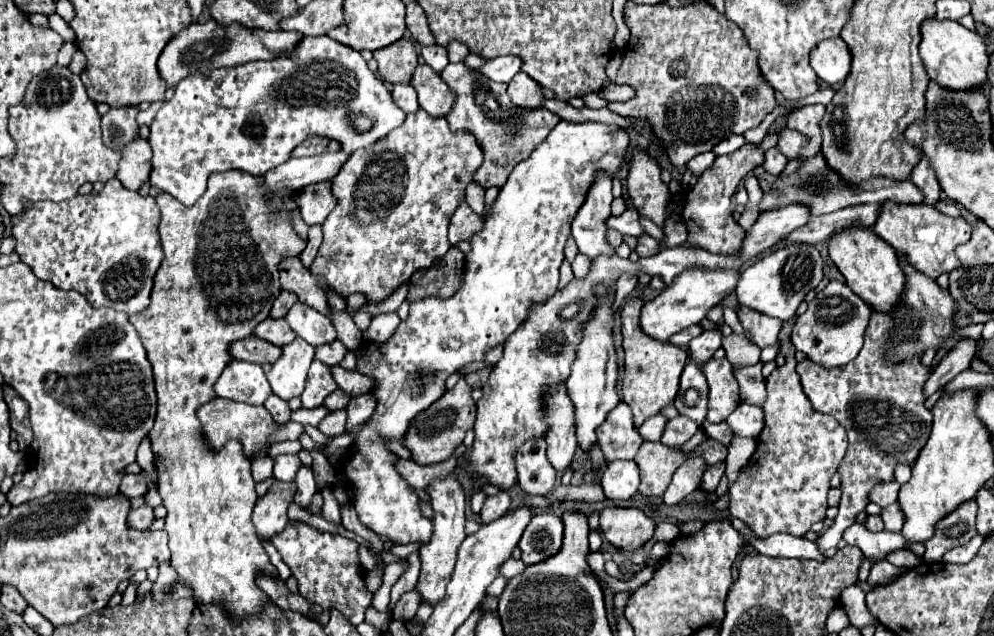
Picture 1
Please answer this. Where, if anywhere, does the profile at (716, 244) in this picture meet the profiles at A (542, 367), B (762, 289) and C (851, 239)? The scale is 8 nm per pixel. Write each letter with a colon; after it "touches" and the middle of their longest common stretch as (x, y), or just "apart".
A: touches (724, 254)
B: apart
C: apart

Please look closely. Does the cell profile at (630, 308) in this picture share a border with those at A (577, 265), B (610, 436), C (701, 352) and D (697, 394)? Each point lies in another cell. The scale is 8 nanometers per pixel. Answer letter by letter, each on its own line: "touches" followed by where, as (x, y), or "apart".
A: apart
B: touches (632, 412)
C: touches (688, 352)
D: touches (679, 381)

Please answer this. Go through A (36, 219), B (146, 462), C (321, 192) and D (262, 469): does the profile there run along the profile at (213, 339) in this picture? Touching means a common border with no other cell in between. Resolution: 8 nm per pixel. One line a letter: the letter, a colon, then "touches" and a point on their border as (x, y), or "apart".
A: touches (151, 291)
B: touches (153, 458)
C: touches (297, 201)
D: touches (251, 473)

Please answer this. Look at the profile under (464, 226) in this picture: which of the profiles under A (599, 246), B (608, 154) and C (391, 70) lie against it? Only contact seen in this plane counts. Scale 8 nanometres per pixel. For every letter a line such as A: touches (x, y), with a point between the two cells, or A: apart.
A: apart
B: touches (480, 230)
C: apart

